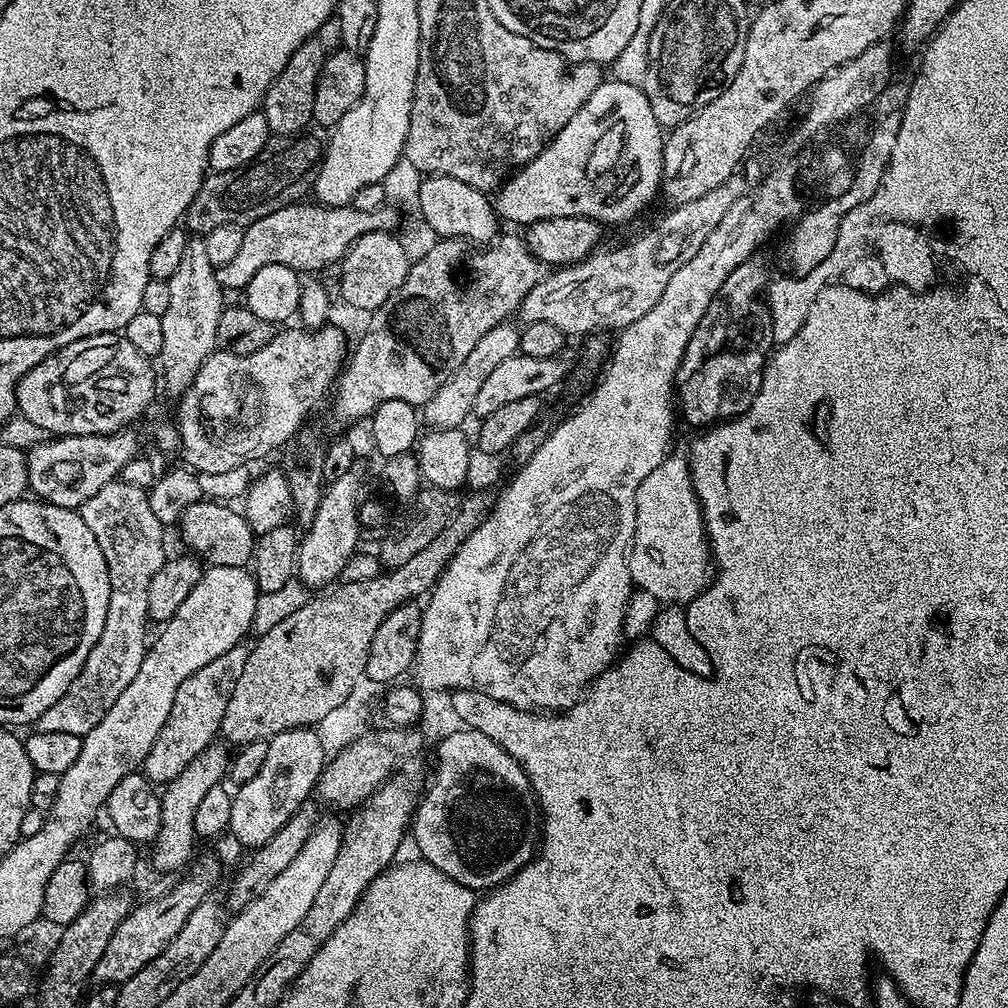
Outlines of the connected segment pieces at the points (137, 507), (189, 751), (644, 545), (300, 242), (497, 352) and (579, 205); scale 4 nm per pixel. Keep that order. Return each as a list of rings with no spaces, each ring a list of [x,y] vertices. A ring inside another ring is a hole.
[[[119,478],[102,486],[94,498],[78,510],[82,522],[90,526],[90,534],[98,538],[98,546],[106,558],[106,570],[110,574],[110,606],[106,610],[106,626],[94,642],[94,650],[86,654],[84,669],[70,682],[66,694],[36,719],[35,731],[46,734],[74,734],[84,737],[106,718],[110,706],[118,702],[122,690],[134,682],[142,667],[146,651],[144,627],[150,624],[148,599],[150,581],[162,570],[166,559],[164,553],[165,525],[158,522],[154,510],[150,510],[148,492],[138,486],[130,486]]]
[[[243,643],[235,644],[226,654],[214,658],[214,662],[206,662],[202,670],[194,670],[182,686],[178,686],[178,694],[174,694],[174,702],[170,706],[170,714],[158,730],[158,738],[154,738],[154,746],[150,746],[150,754],[146,754],[142,765],[144,776],[156,786],[166,786],[176,780],[202,750],[211,745],[218,736],[220,723],[226,714],[226,702],[230,694],[234,694],[234,686],[238,682],[238,674],[242,674],[242,666],[248,657],[248,648]]]
[[[676,452],[669,453],[669,456],[642,480],[642,485],[635,496],[635,532],[632,535],[632,545],[628,555],[634,576],[644,584],[645,588],[649,588],[649,591],[656,592],[658,598],[688,600],[690,574],[706,574],[711,577],[714,572],[708,556],[706,535],[708,532],[703,520],[703,509],[692,486],[689,459]]]
[[[297,202],[274,214],[266,214],[254,223],[247,225],[242,234],[242,247],[235,258],[226,266],[217,268],[216,277],[225,290],[243,290],[262,270],[262,266],[290,266],[296,272],[307,274],[319,268],[339,265],[352,243],[362,234],[371,232],[392,232],[400,224],[401,213],[395,207],[385,206],[378,210],[363,212],[351,206],[329,208],[319,202]]]
[[[505,322],[486,330],[482,338],[478,338],[478,343],[474,345],[474,350],[470,350],[470,355],[466,357],[466,362],[442,382],[438,394],[430,398],[422,406],[422,420],[425,425],[432,428],[464,428],[467,425],[468,416],[473,415],[472,407],[474,398],[478,395],[478,390],[482,387],[484,379],[494,371],[506,358],[517,355],[520,350],[520,328],[512,325],[512,322]]]
[[[611,78],[605,79],[598,86],[598,90],[594,90],[594,94],[590,94],[590,98],[586,98],[586,106],[582,106],[582,110],[578,110],[578,114],[574,114],[574,118],[570,118],[570,122],[566,122],[566,126],[562,126],[560,133],[540,151],[538,158],[534,158],[529,164],[525,164],[515,174],[509,175],[500,185],[494,196],[496,215],[501,221],[509,220],[510,223],[521,224],[521,226],[533,224],[535,220],[549,220],[555,216],[585,216],[591,220],[599,220],[601,225],[604,226],[624,224],[627,220],[634,219],[661,191],[660,179],[664,165],[664,138],[665,133],[660,127],[658,118],[654,118],[654,110],[650,110],[650,102],[646,98],[643,87],[638,84],[618,82]]]

